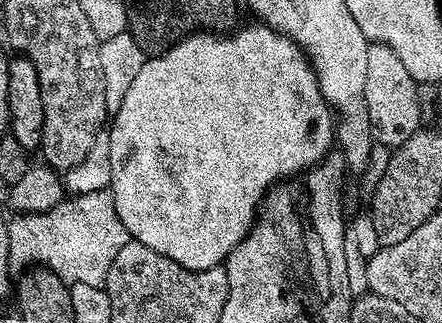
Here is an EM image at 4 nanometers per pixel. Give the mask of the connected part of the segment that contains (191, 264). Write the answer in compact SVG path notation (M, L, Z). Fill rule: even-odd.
M254 21L251 27L241 27L229 33L188 35L184 39L179 39L167 51L147 58L140 73L136 73L136 78L132 80L128 93L124 93L124 101L120 101L120 105L113 108L112 118L108 123L110 156L117 165L109 188L114 192L116 213L124 229L129 233L133 242L148 245L148 249L156 249L156 253L176 261L176 265L184 265L184 269L193 271L203 271L225 264L228 253L232 253L232 249L236 249L236 245L240 245L243 237L250 232L250 226L254 224L258 209L262 206L263 199L266 198L266 192L275 183L297 177L302 172L317 167L331 154L336 143L335 112L320 93L317 74L305 51L288 35L274 31L261 21Z

